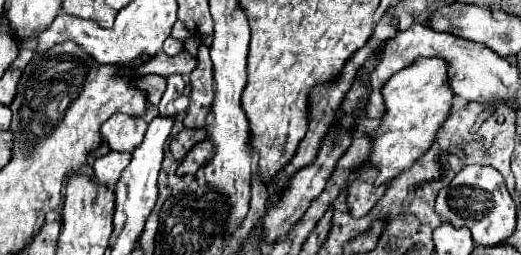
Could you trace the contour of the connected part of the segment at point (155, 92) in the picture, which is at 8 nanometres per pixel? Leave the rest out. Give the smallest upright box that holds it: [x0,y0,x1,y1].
[136,75,166,105]

